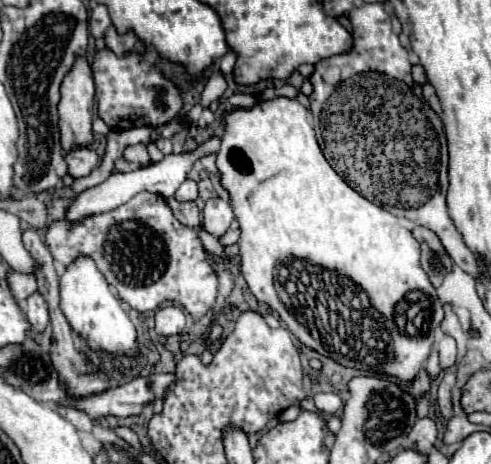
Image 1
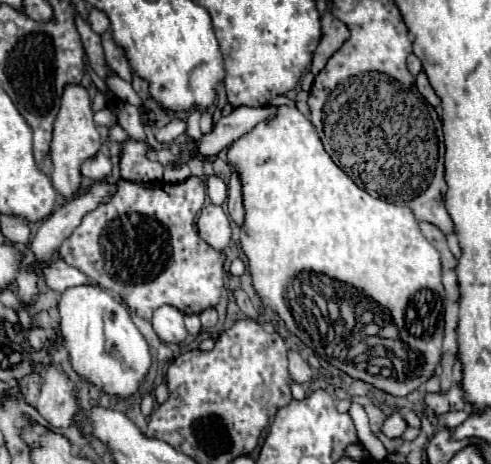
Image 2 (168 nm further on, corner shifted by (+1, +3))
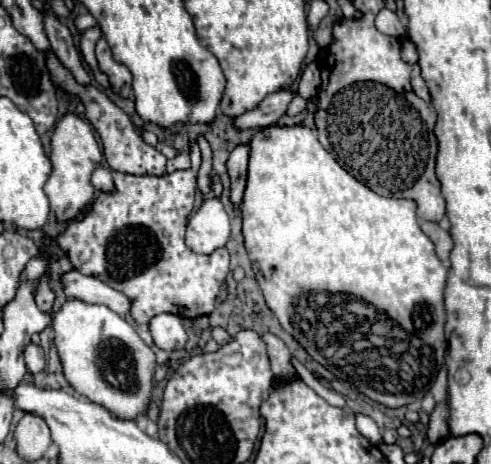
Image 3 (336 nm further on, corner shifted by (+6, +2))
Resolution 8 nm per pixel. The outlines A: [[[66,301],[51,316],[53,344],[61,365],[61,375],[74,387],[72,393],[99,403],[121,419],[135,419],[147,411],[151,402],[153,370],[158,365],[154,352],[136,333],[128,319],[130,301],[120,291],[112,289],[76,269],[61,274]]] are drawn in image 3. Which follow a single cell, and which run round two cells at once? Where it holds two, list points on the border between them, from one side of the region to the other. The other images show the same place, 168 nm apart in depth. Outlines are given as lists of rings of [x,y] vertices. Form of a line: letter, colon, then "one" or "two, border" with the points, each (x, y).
A: two, border (66, 298), (79, 298), (87, 302), (105, 304), (116, 313), (127, 317)

